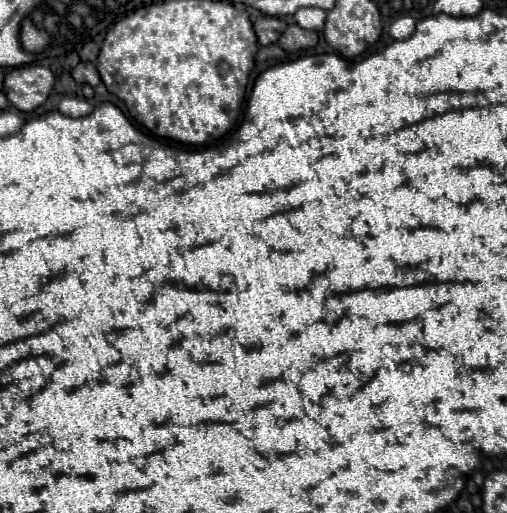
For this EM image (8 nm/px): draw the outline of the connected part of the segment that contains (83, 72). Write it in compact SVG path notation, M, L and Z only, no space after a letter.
M80 62L74 70L72 70L72 78L80 84L90 84L92 88L100 84L100 76L98 76L98 70L92 62Z

